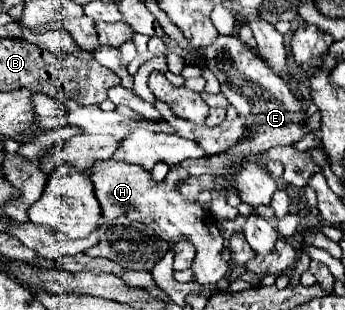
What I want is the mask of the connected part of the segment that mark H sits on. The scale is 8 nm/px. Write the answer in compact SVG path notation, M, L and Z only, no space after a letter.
M99 160L93 164L93 168L89 168L89 174L95 184L97 200L103 208L103 222L111 222L115 218L119 218L121 214L129 216L131 222L141 222L147 226L155 222L153 230L163 240L175 244L175 242L183 242L183 238L187 238L187 242L191 242L195 246L197 254L195 254L191 270L193 270L193 280L197 284L215 288L217 282L227 276L229 264L223 262L223 258L221 258L223 236L217 230L215 220L211 222L211 218L203 212L199 202L185 200L175 188L175 184L179 180L189 176L185 170L173 168L173 170L169 170L167 178L161 184L155 184L151 174L141 166L133 166L133 164L117 162L117 160Z

